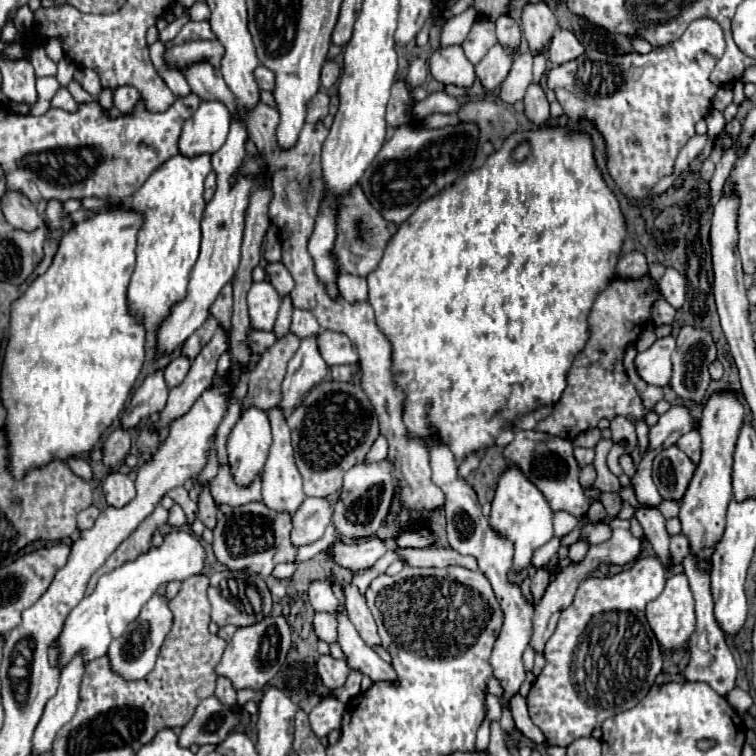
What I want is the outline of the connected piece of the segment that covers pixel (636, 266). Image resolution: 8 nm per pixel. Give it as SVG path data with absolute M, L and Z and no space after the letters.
M641 252L625 254L617 264L617 276L621 278L639 278L647 274L647 260Z

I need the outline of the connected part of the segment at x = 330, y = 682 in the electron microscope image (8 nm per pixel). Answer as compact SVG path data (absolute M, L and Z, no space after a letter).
M329 654L319 656L317 670L319 670L319 676L321 676L323 684L325 684L329 690L341 688L341 686L345 684L345 680L347 680L347 674L349 674L347 662L345 662L345 660L335 660L335 658L331 658Z

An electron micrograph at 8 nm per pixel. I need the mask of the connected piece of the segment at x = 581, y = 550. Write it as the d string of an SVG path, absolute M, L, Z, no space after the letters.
M577 542L577 544L573 544L571 548L569 548L569 554L567 554L567 558L571 560L571 564L579 564L583 558L585 558L585 554L587 554L587 550L589 550L589 546L585 544L585 542Z

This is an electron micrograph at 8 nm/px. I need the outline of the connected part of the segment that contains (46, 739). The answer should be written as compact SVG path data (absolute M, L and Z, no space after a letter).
M75 656L61 670L61 682L59 682L57 694L47 702L43 718L35 728L35 736L33 736L33 752L35 754L49 752L57 732L73 718L73 712L77 710L83 674L85 674L85 662L81 660L81 656Z

